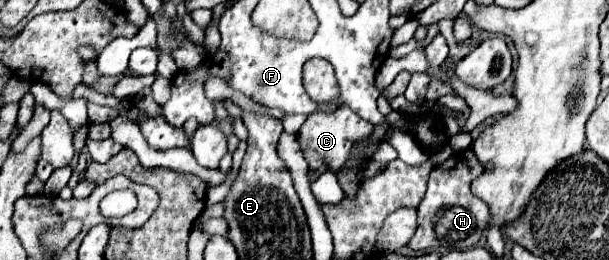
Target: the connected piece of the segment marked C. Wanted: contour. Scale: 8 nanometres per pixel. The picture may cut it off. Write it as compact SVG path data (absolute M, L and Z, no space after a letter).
M337 105L333 111L311 113L303 123L303 129L299 131L301 151L305 153L309 169L313 171L311 179L317 179L325 171L337 173L345 165L355 139L365 139L371 131L373 131L373 125L367 121L361 121L361 117L357 117L347 105Z

